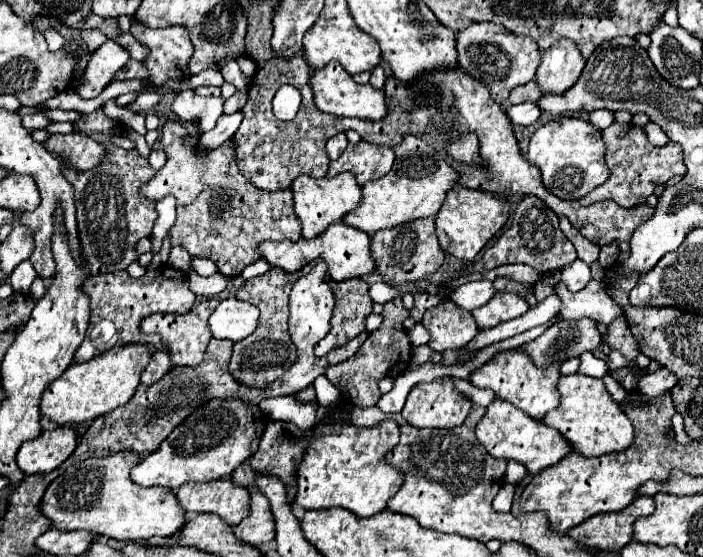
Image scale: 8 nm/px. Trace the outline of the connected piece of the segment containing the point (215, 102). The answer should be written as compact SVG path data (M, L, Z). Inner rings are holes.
M180 91L170 103L170 109L180 121L196 121L198 129L206 133L214 129L218 117L222 115L222 97L200 97L196 91Z

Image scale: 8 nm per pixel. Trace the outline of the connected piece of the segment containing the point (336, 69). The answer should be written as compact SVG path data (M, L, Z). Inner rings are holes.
M330 63L324 69L314 69L310 75L310 87L314 95L314 105L336 117L358 117L368 121L380 121L386 115L386 99L382 89L374 89L372 85L358 85L352 81L350 73L344 71L342 65Z

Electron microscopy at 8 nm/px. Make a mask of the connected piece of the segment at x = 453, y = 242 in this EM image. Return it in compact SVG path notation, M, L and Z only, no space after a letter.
M456 185L446 193L444 205L436 215L436 233L444 253L450 253L464 261L474 261L480 249L504 227L510 217L510 203L498 195L472 191L468 187Z

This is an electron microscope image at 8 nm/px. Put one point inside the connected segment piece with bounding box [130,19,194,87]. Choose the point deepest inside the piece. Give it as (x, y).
(171, 48)

